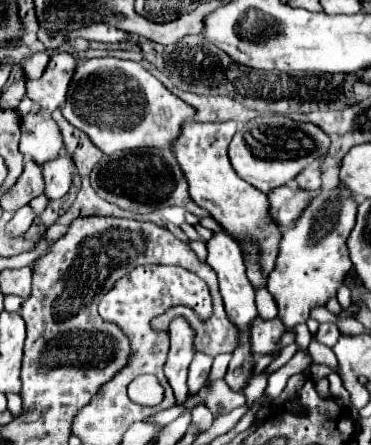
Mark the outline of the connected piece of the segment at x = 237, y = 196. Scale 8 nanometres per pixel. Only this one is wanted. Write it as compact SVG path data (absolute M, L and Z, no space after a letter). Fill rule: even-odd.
M235 121L225 123L183 123L179 137L171 143L171 151L175 153L175 159L179 161L179 167L183 169L183 175L189 183L189 195L191 199L203 207L217 223L221 223L229 233L243 237L249 235L261 243L263 249L263 273L269 275L275 265L275 255L279 249L279 229L273 225L273 221L267 215L269 201L267 195L251 187L249 183L241 181L237 173L233 171L229 157L227 157L227 145L235 135Z

